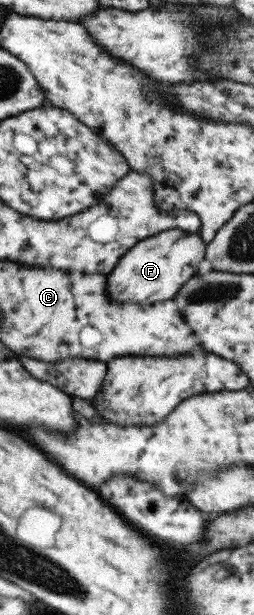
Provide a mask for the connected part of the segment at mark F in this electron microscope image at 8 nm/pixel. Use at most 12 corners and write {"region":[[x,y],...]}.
{"region":[[162,231],[105,275],[114,302],[170,300],[203,259],[198,233]]}

